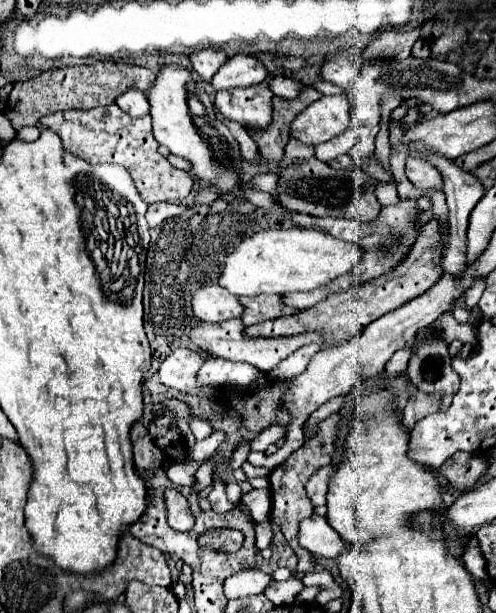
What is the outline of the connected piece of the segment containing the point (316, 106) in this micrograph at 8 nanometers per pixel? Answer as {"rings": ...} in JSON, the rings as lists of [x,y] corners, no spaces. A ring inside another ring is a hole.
{"rings":[[[347,95],[321,97],[305,107],[289,127],[289,137],[305,143],[319,145],[343,133],[351,121],[351,103]]]}

